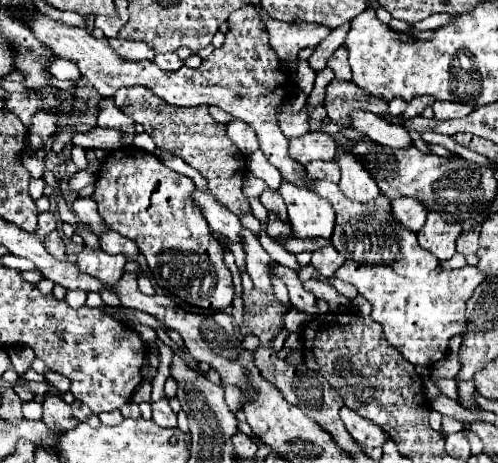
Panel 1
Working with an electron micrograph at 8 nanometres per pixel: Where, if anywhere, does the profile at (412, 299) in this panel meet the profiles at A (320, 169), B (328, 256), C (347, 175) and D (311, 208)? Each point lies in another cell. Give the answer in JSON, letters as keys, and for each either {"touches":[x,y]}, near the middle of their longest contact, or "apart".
{"A":{"touches":[322,181]},"B":{"touches":[337,251]},"C":{"touches":[355,200]},"D":{"touches":[328,202]}}

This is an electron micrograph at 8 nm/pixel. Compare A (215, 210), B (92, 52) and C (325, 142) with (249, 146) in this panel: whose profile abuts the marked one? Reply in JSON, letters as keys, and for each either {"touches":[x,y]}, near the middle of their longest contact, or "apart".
{"A":"apart","B":{"touches":[252,128]},"C":"apart"}

